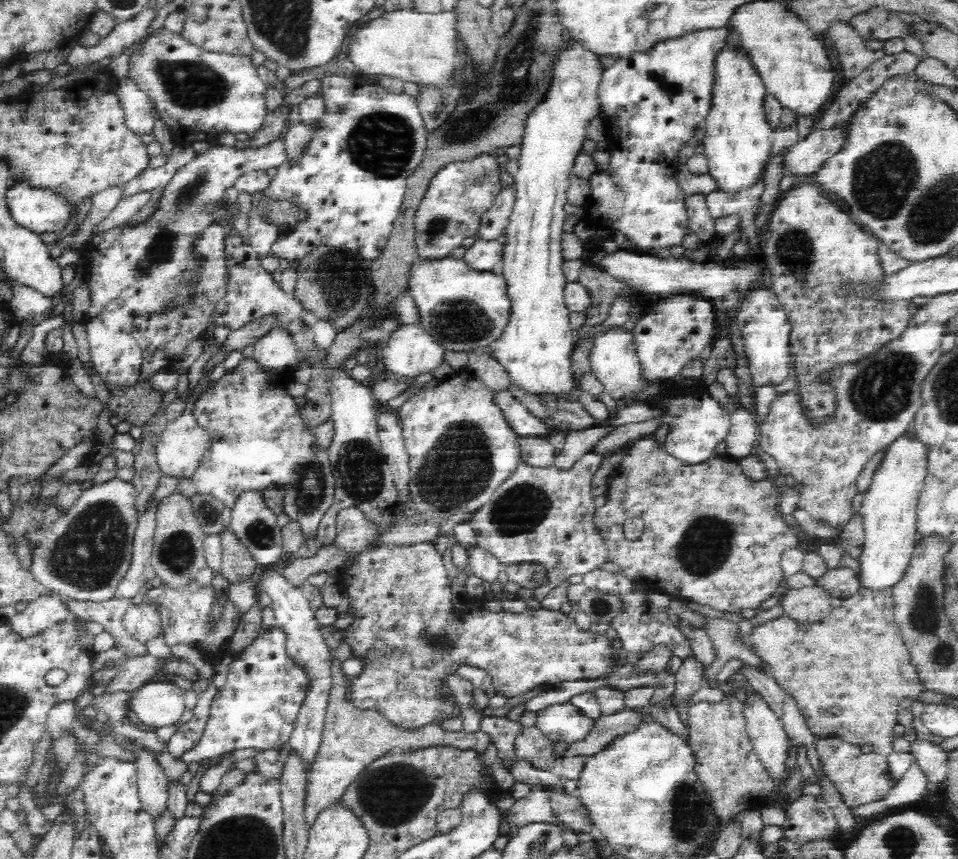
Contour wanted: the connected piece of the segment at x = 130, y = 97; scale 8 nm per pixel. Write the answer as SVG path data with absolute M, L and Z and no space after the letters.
M131 78L117 79L115 95L123 108L126 126L137 135L152 133L155 113L150 97Z

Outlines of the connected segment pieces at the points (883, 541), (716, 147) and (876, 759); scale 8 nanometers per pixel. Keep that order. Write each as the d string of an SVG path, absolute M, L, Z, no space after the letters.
M905 433L890 444L880 468L873 474L860 508L864 544L856 560L859 585L878 594L893 590L902 580L917 546L917 504L926 478L926 447Z
M724 46L717 56L715 67L714 88L712 94L712 106L705 120L706 135L701 141L704 145L703 153L706 155L709 175L714 179L718 192L738 194L741 190L748 190L758 182L765 171L770 154L772 154L772 142L774 128L766 120L763 102L767 91L764 83L758 77L751 59L746 54L732 50Z
M830 735L828 738L816 737L814 747L818 753L819 770L826 777L826 781L834 785L841 796L842 803L850 811L883 800L896 784L892 783L887 758L873 751L870 754L864 754L858 743L850 743L845 739Z

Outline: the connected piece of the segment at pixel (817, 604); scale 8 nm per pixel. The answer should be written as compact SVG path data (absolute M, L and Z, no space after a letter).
M818 585L787 589L780 599L783 614L798 624L820 622L833 609L833 598Z

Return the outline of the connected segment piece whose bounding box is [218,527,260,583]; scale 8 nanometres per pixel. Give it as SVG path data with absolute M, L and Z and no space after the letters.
M223 528L219 533L222 540L221 575L230 583L241 581L249 574L258 573L260 566L254 560L247 547L241 542L232 529Z

